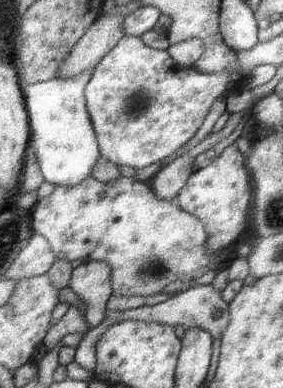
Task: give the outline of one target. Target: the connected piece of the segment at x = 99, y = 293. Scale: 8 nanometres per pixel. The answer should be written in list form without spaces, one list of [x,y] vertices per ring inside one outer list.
[[[84,261],[80,267],[72,271],[70,289],[80,297],[80,303],[86,307],[88,325],[100,327],[106,319],[108,299],[112,295],[112,281],[110,281],[110,263],[106,261]]]

